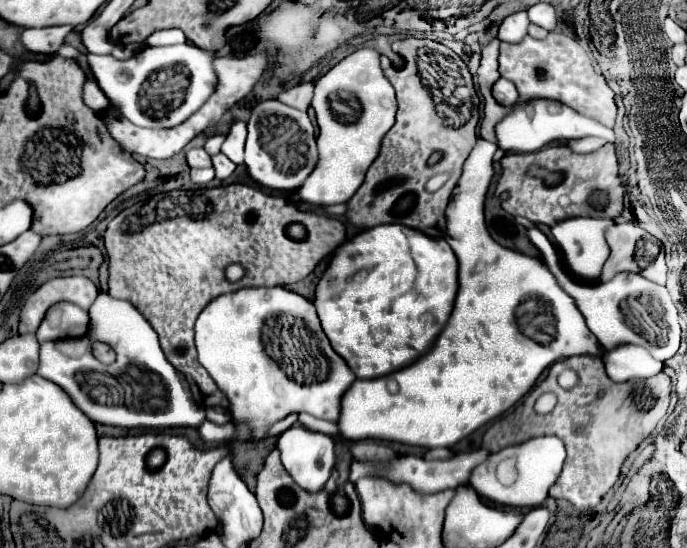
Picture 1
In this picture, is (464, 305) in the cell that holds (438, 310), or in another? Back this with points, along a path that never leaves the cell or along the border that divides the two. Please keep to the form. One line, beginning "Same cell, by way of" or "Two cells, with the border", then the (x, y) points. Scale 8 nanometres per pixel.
Two cells, with the border (417, 361), (417, 359), (426, 355), (427, 351), (431, 349), (437, 337), (445, 328), (454, 309), (454, 302), (459, 291), (459, 261), (454, 252)

